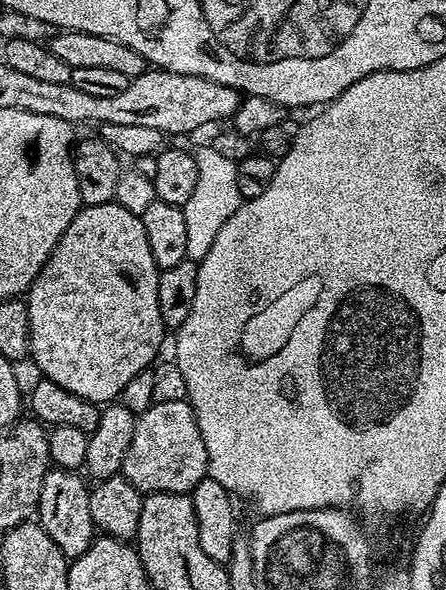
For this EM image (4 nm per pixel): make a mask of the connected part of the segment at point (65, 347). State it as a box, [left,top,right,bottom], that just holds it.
[25,201,167,405]

